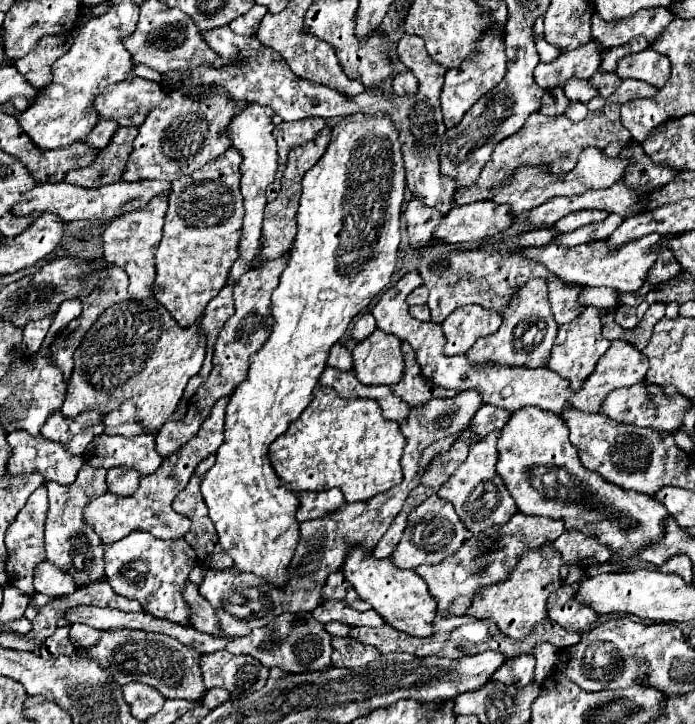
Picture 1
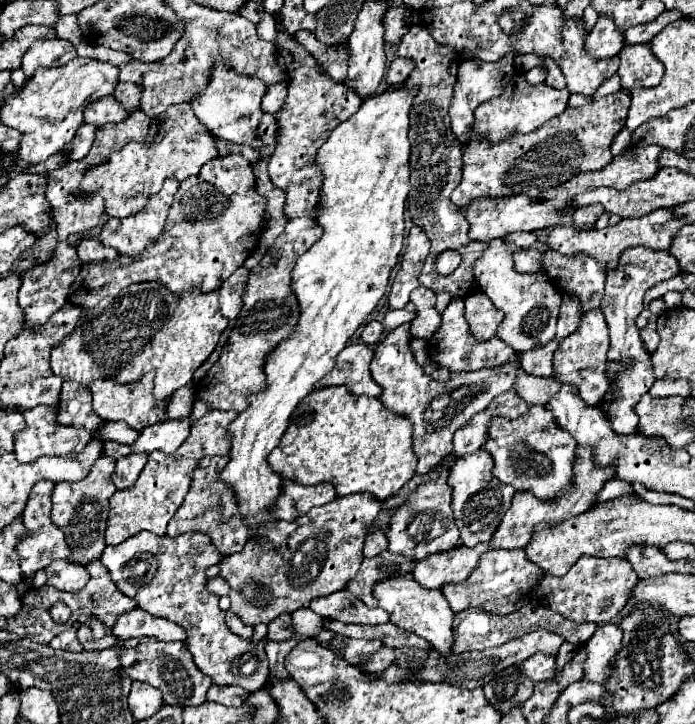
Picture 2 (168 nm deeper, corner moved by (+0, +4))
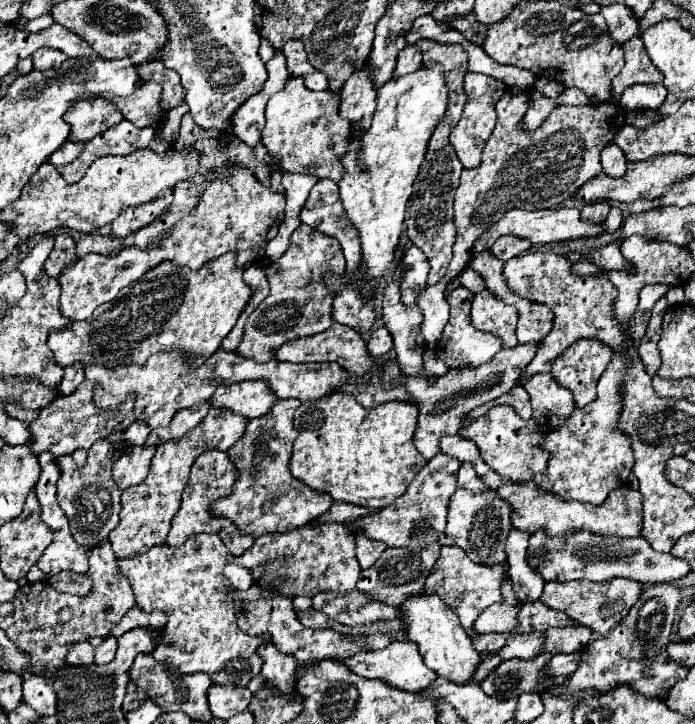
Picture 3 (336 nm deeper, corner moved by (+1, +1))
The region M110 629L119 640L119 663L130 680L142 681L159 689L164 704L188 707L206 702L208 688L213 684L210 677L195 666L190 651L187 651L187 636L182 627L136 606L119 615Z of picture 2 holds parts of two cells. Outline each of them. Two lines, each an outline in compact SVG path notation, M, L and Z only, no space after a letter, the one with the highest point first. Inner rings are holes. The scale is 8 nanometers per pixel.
M136 606L126 614L119 615L111 632L118 640L130 638L156 638L162 642L185 642L186 632L168 619L151 615Z
M156 638L119 640L119 663L130 680L148 683L162 692L164 704L188 707L207 700L208 688L213 684L208 675L195 666L185 642L162 642Z

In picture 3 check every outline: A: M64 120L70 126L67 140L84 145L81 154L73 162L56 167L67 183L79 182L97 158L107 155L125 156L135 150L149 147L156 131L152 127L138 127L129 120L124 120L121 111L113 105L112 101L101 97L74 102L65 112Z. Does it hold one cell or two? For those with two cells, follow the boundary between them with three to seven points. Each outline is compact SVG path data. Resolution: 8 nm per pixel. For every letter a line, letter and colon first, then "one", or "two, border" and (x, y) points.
A: two, border (123, 119), (110, 125), (83, 144)

